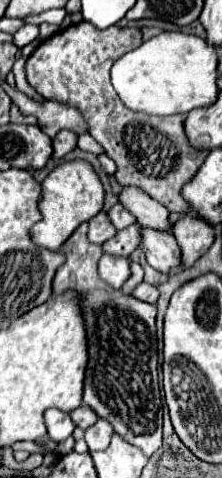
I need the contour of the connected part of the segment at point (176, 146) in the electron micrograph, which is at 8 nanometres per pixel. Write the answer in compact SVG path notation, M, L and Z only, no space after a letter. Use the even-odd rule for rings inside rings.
M82 21L44 39L26 61L26 77L44 99L78 107L84 113L90 135L106 149L106 155L118 167L118 183L124 187L138 187L152 199L160 199L168 211L186 213L190 205L182 197L182 185L196 175L206 159L206 153L194 149L184 133L186 115L156 117L130 111L122 105L110 83L112 63L140 43L142 35L138 29L112 25L100 31L92 23Z

